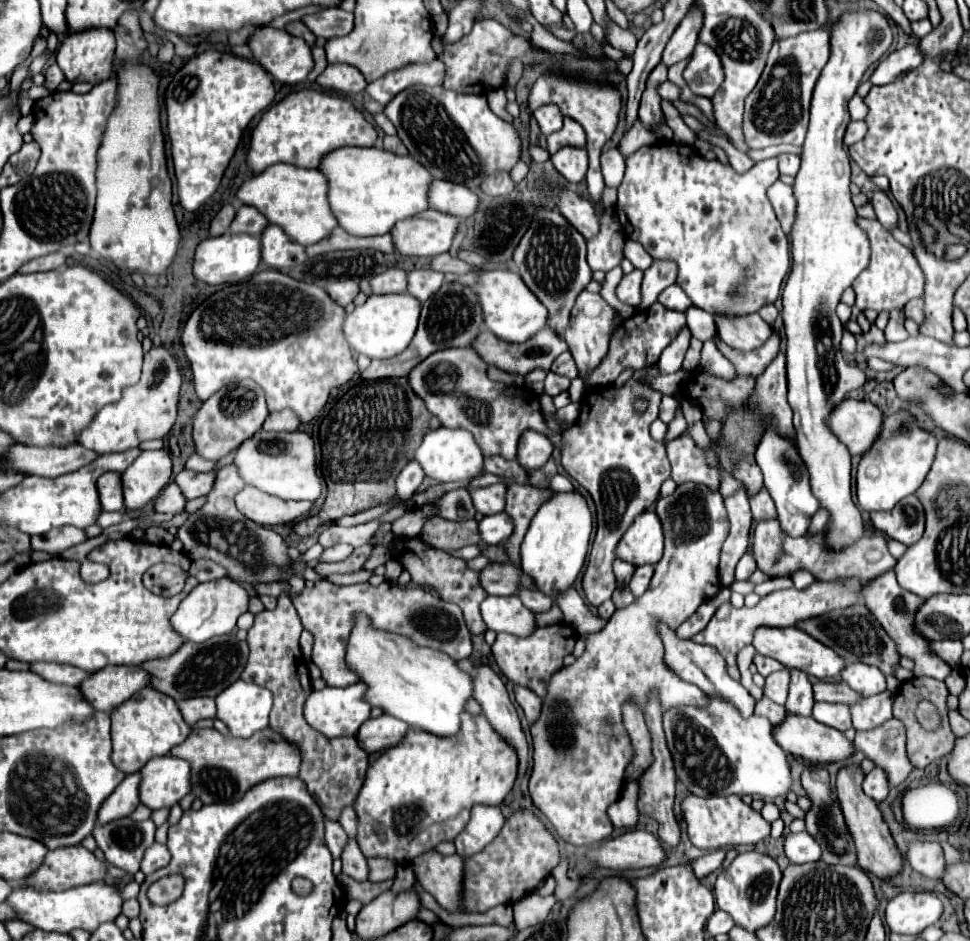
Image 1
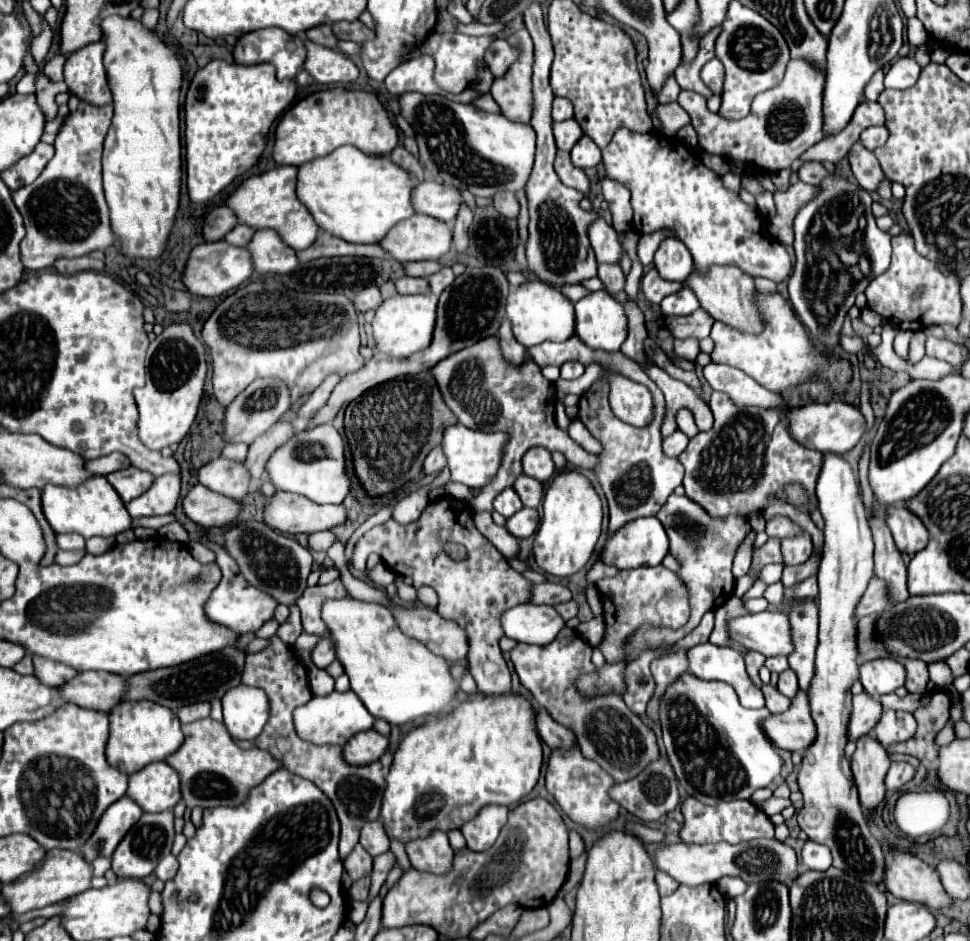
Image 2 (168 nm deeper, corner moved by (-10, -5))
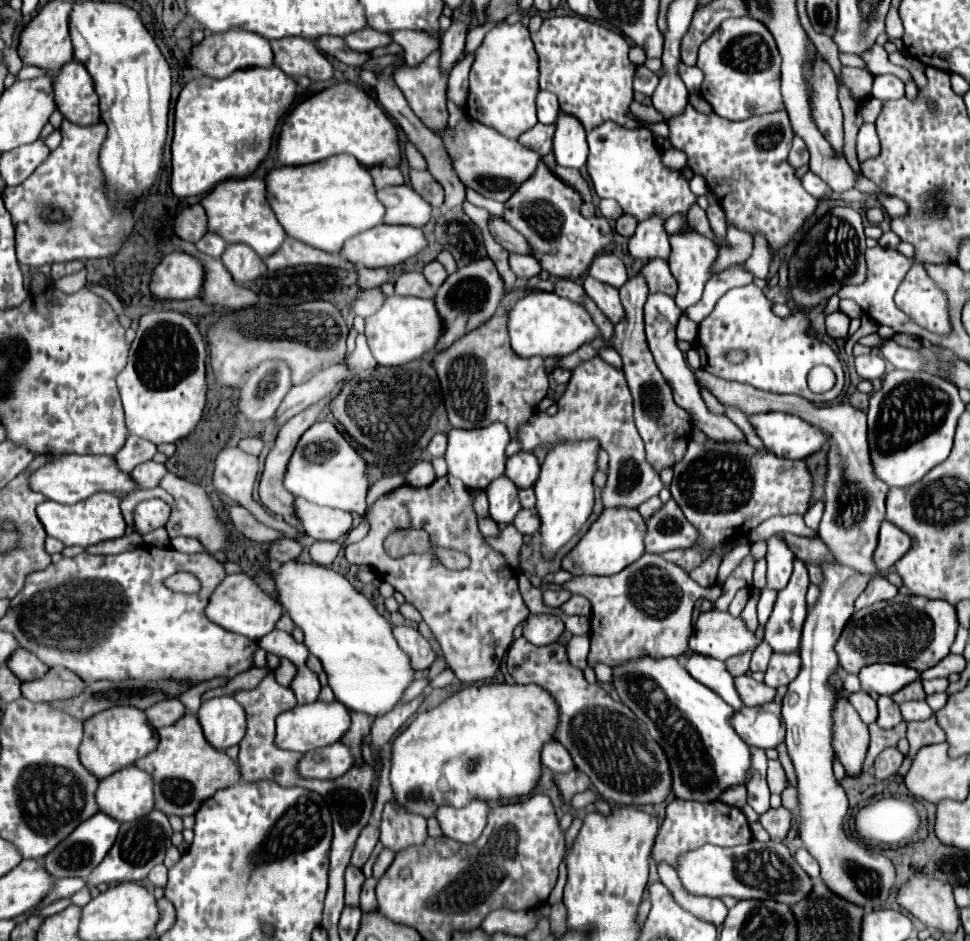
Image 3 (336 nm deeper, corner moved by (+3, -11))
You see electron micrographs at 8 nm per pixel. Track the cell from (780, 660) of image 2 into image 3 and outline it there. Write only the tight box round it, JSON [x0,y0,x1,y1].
[751,644,773,672]

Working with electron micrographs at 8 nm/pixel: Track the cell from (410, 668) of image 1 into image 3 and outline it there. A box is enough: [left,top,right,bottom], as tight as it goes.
[275,560,415,716]

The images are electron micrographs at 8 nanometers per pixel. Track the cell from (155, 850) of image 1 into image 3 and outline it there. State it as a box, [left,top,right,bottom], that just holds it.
[149,864,167,886]

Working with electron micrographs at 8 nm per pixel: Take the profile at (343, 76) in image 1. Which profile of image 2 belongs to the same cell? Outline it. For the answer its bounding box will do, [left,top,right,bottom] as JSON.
[304,40,360,84]

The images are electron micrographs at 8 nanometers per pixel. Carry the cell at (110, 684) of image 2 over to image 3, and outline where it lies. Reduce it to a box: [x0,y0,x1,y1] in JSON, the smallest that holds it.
[21,668,85,702]

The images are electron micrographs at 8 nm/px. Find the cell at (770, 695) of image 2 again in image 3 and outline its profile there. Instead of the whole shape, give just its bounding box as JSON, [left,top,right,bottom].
[735,674,777,706]

